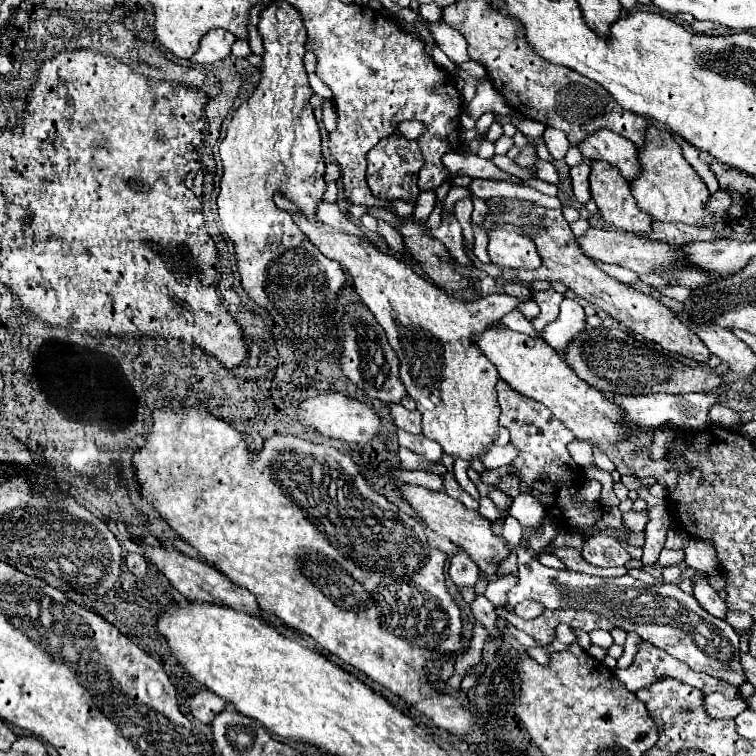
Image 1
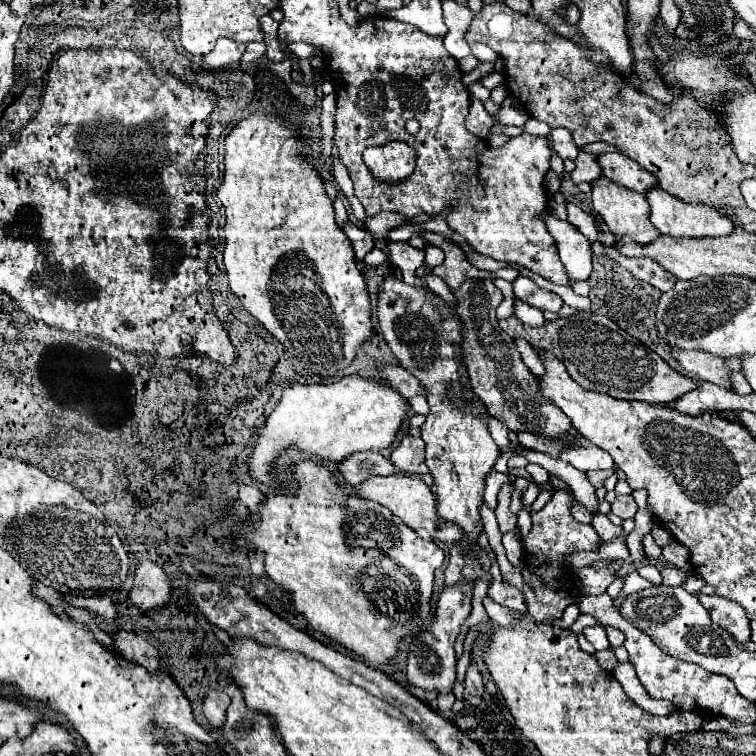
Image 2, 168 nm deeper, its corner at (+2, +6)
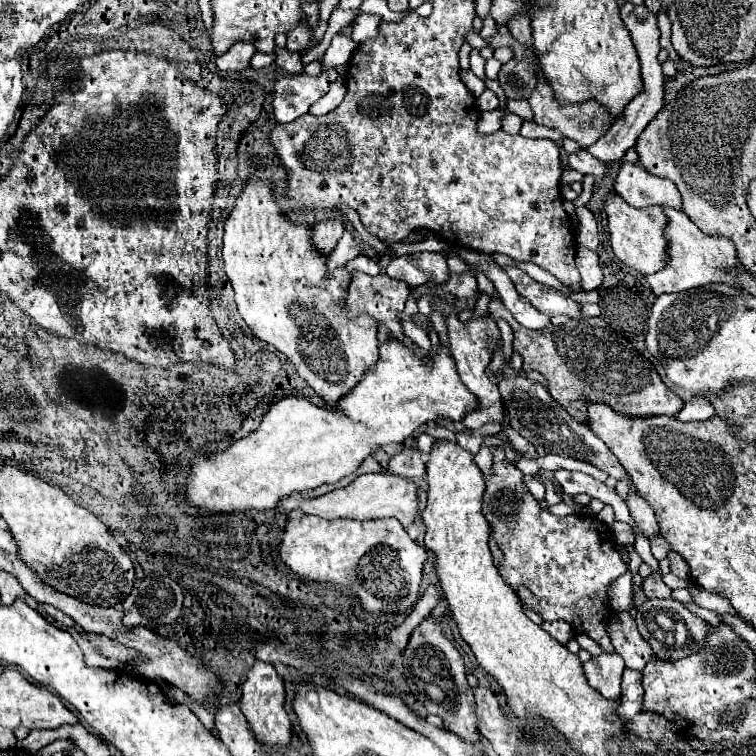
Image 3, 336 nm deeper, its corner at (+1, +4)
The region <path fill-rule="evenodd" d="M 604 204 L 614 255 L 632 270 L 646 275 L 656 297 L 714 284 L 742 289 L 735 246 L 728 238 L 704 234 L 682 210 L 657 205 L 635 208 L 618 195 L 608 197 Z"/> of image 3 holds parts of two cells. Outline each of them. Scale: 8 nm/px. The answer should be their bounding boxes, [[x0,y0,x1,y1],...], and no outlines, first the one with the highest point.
[[604,195,668,275],[646,207,742,297]]

